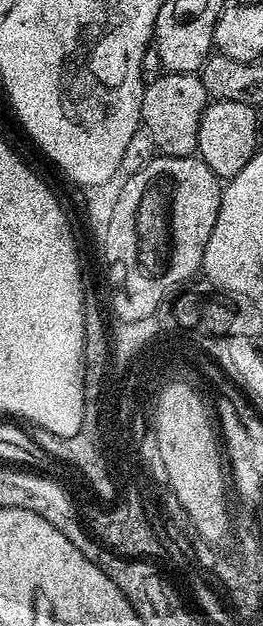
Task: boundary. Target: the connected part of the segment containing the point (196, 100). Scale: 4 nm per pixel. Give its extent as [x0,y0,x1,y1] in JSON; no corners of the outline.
[141,72,211,158]

